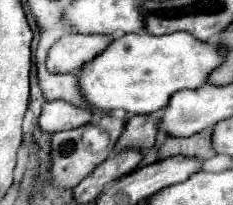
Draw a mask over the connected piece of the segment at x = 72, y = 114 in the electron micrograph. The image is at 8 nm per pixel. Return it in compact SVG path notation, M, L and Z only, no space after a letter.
M53 100L53 102L45 102L43 112L39 116L39 126L45 132L61 132L61 130L73 130L85 126L91 120L93 114L87 108L73 106L65 100Z

